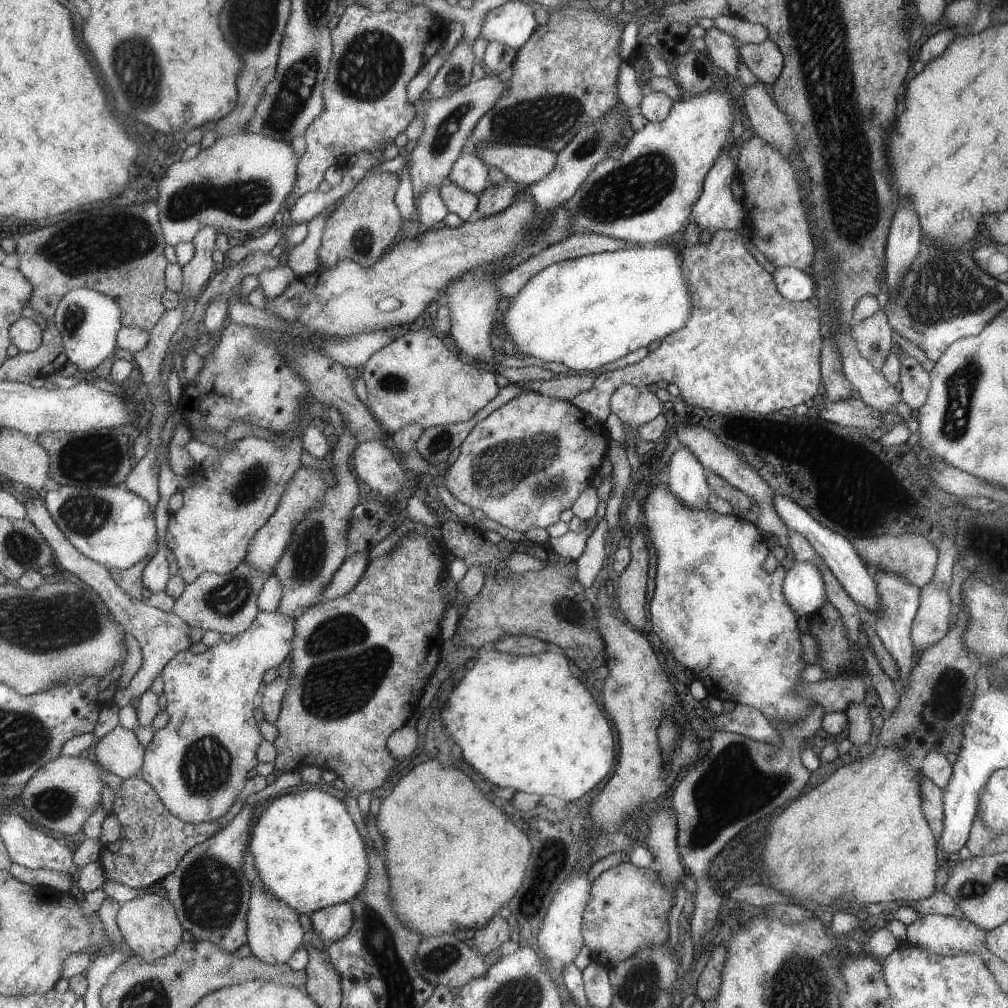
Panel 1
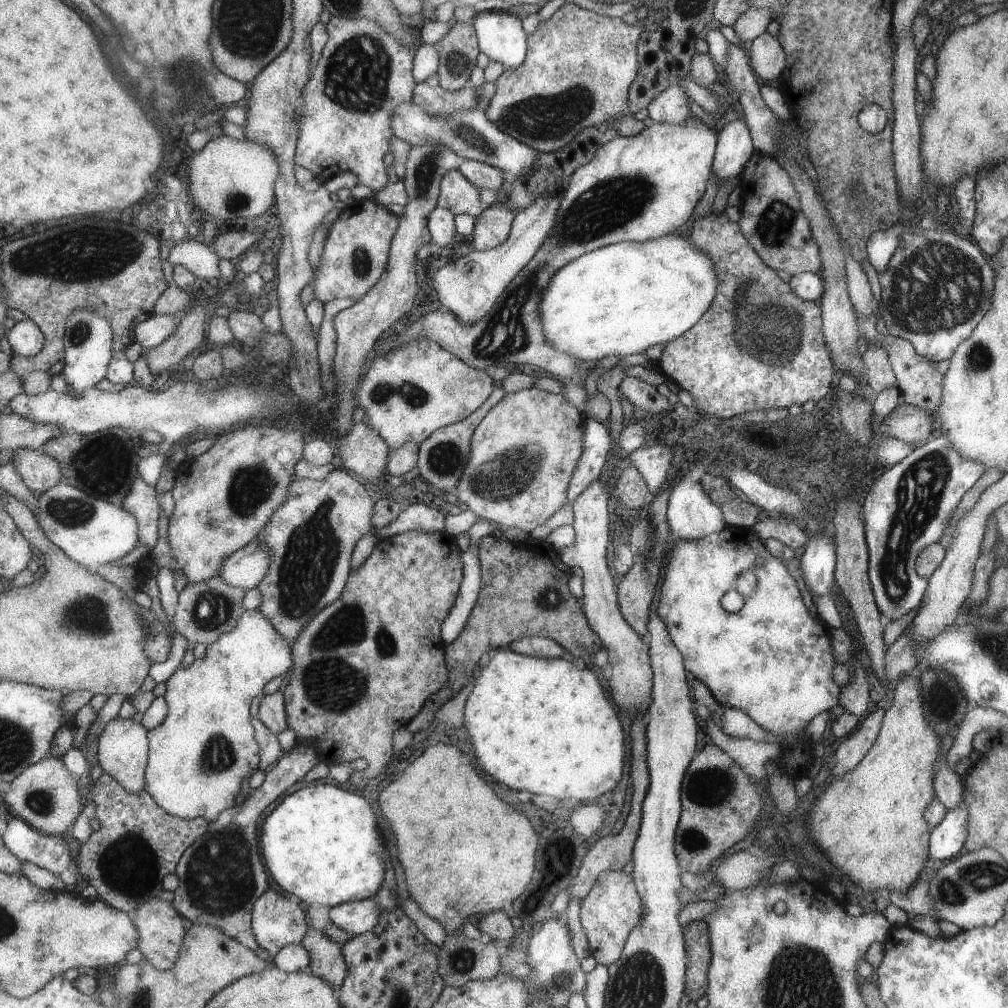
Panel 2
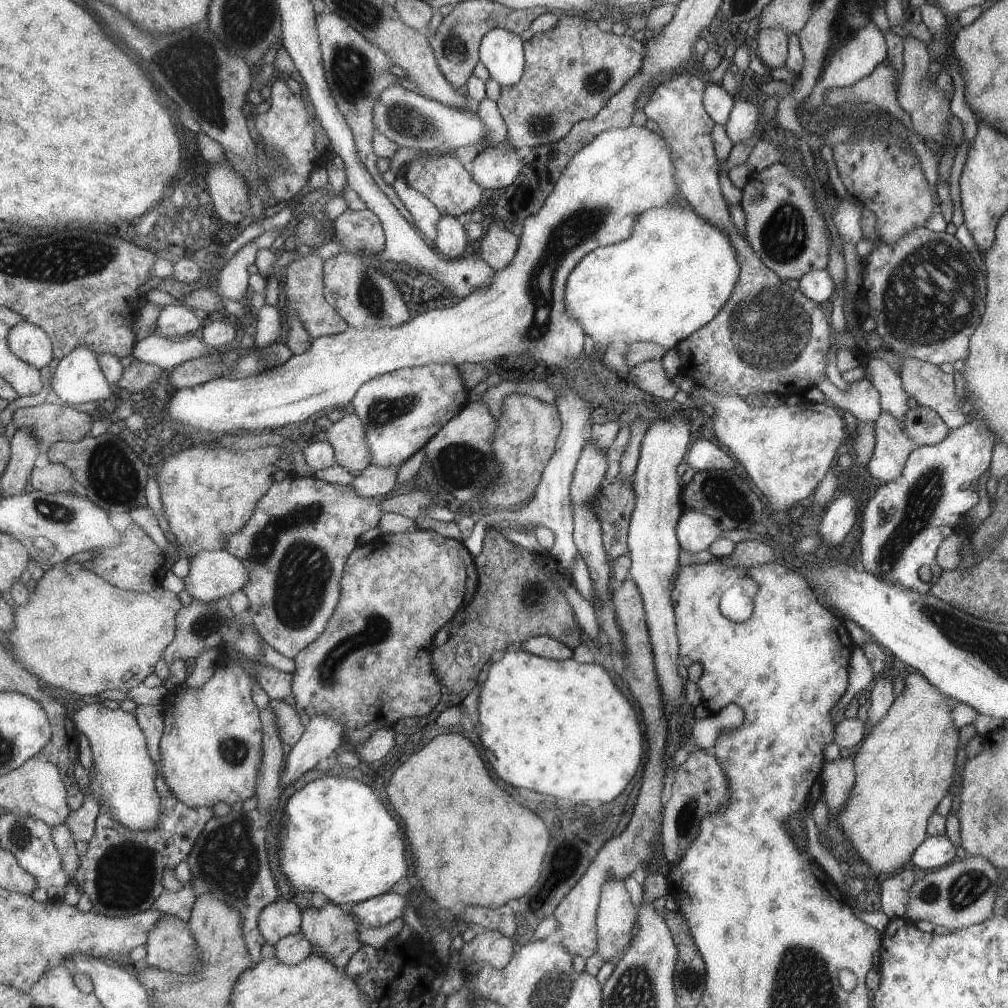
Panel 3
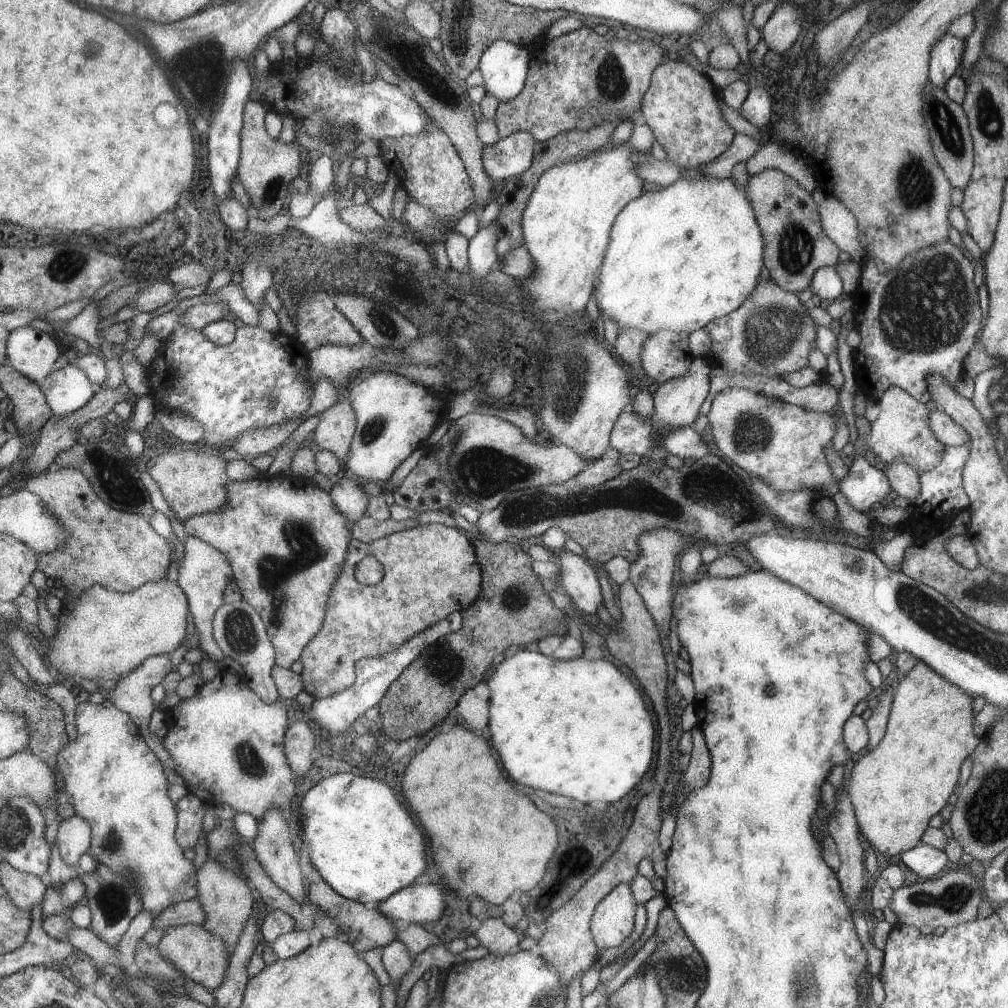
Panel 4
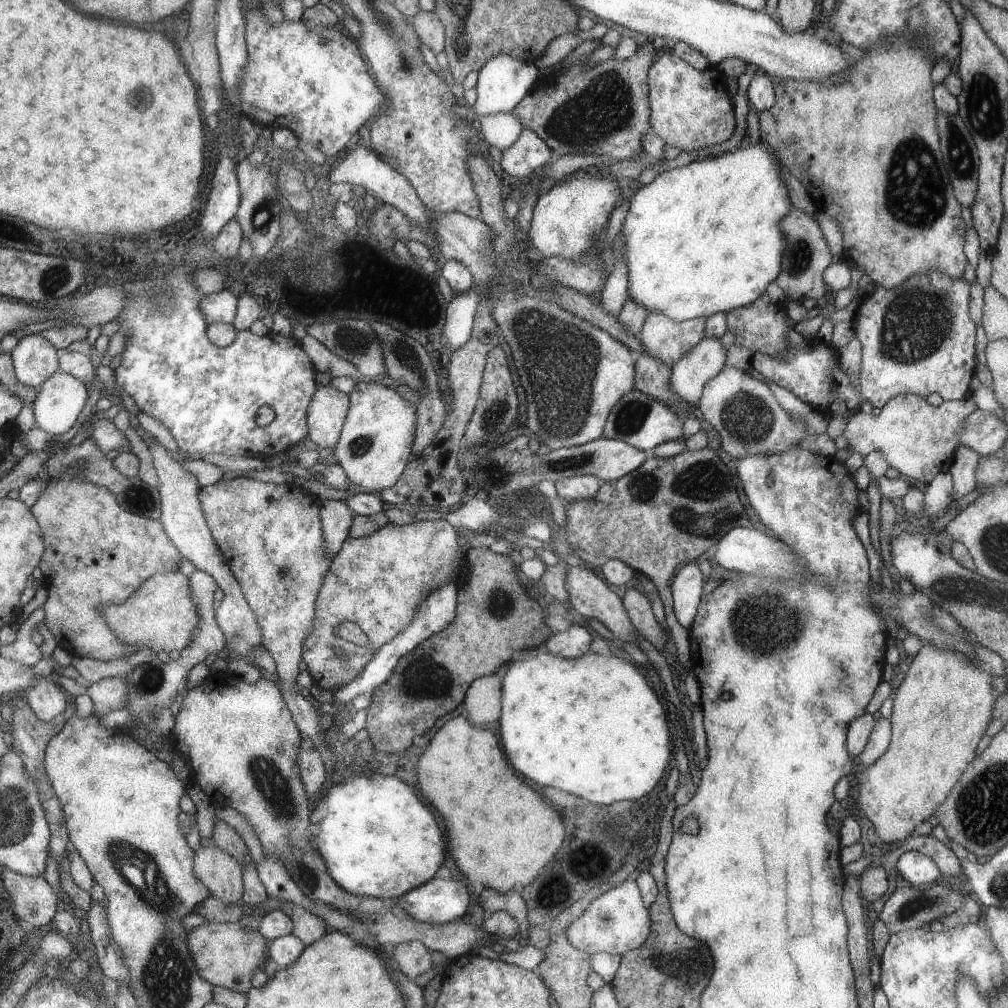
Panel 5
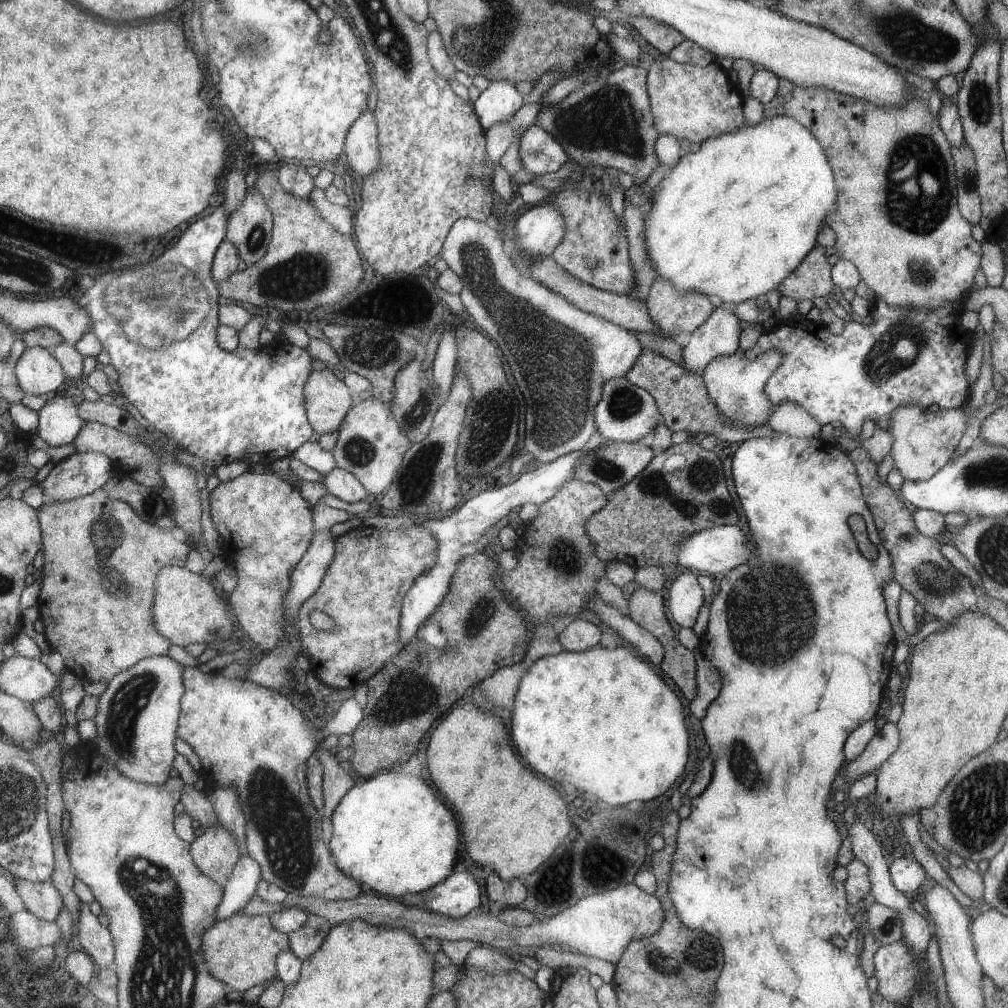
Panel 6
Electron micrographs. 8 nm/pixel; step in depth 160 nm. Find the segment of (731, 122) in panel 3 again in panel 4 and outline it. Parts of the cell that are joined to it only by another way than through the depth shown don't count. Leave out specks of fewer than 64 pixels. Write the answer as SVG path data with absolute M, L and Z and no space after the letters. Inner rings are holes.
M761 85L750 87L740 106L740 115L757 129L772 122L771 98L765 90L766 87Z

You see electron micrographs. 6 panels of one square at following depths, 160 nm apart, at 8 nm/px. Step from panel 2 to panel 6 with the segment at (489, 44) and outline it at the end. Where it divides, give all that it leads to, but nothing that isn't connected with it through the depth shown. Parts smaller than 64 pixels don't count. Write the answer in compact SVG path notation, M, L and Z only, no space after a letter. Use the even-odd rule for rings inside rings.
M507 79L489 81L489 84L480 91L477 100L474 100L475 114L483 128L489 128L494 122L506 121L513 113L521 108L523 96Z

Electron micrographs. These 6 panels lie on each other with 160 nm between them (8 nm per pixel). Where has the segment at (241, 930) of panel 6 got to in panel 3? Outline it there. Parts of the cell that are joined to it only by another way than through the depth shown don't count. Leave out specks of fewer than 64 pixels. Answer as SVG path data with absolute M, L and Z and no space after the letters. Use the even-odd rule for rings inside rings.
M163 915L150 928L147 955L142 965L186 975L198 969L200 959L187 922Z

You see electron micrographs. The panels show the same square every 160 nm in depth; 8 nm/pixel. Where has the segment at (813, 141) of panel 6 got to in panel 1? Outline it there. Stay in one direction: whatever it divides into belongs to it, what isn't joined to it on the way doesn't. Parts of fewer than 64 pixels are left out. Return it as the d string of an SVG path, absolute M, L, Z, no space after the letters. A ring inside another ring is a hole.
M644 245L636 249L621 249L619 251L604 253L593 253L590 255L581 255L574 259L563 259L559 262L554 262L546 266L542 271L536 272L529 280L521 287L514 298L506 301L506 307L502 309L502 326L504 332L514 344L514 350L523 356L534 356L543 362L557 362L563 364L569 370L569 373L590 372L595 371L600 366L605 366L625 354L639 348L651 344L655 339L663 339L670 332L676 331L683 326L683 323L690 317L692 306L690 303L690 295L686 280L679 274L679 264L677 264L677 256L673 254L671 248L655 248L653 245Z

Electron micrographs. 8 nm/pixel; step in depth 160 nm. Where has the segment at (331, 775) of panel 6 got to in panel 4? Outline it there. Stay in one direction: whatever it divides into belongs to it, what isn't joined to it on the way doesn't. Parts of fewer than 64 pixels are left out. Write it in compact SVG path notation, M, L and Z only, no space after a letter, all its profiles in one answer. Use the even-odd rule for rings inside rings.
M263 474L260 477L248 481L231 481L226 485L226 504L218 513L192 515L182 522L188 536L206 542L215 548L215 550L221 551L223 556L226 556L227 562L232 570L232 580L240 588L242 600L258 612L265 625L269 642L274 648L274 664L284 669L289 669L289 666L301 656L302 650L309 644L315 633L322 628L327 610L328 595L339 573L342 572L342 564L346 560L349 542L353 540L351 528L354 526L355 519L348 519L345 515L342 515L335 508L331 494L315 488L313 484L309 484L309 481L310 479L293 480L293 476L290 476L290 474L283 476Z

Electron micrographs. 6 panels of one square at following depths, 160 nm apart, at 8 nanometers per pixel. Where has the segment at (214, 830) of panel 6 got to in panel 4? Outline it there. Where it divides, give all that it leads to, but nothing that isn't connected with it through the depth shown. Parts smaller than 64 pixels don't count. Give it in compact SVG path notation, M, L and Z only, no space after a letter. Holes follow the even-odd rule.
M207 859L204 864L196 870L197 889L196 899L204 910L205 920L201 926L216 939L221 939L228 949L229 957L239 942L244 925L251 918L256 906L256 897L246 882L236 874L224 869L217 861Z

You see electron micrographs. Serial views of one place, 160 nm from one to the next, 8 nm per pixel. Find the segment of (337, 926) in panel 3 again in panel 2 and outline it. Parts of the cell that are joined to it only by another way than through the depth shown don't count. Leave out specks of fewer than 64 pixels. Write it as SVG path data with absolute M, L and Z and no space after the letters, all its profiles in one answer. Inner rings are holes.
M316 929L308 930L303 935L300 944L308 952L307 972L327 981L332 988L342 984L346 978L346 961L342 957L342 946L340 944L331 942L321 930Z

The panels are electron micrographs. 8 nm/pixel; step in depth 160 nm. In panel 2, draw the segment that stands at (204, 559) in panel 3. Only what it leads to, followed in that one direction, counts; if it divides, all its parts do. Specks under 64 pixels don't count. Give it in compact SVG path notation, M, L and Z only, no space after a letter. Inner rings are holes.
M254 539L224 559L217 575L229 586L252 589L265 576L269 563L270 550Z

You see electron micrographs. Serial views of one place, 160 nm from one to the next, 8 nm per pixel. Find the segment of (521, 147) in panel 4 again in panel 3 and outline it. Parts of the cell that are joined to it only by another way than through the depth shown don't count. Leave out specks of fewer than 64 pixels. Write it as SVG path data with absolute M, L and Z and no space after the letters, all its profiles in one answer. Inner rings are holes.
M504 140L499 147L477 153L467 167L471 178L483 189L508 187L522 169L522 160L515 156L516 150Z

